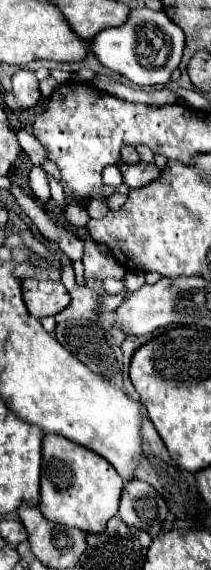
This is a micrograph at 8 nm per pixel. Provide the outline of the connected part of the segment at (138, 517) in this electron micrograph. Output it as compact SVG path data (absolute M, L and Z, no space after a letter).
M135 480L123 488L119 518L135 530L143 530L149 536L157 536L169 516L163 498L153 490L153 486Z

